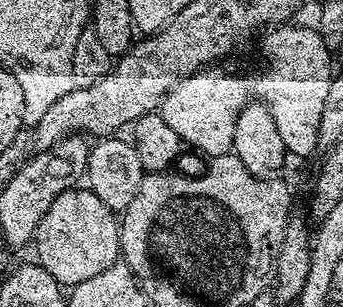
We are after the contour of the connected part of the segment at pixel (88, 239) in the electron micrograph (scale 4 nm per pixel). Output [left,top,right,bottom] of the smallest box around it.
[36,188,121,288]

